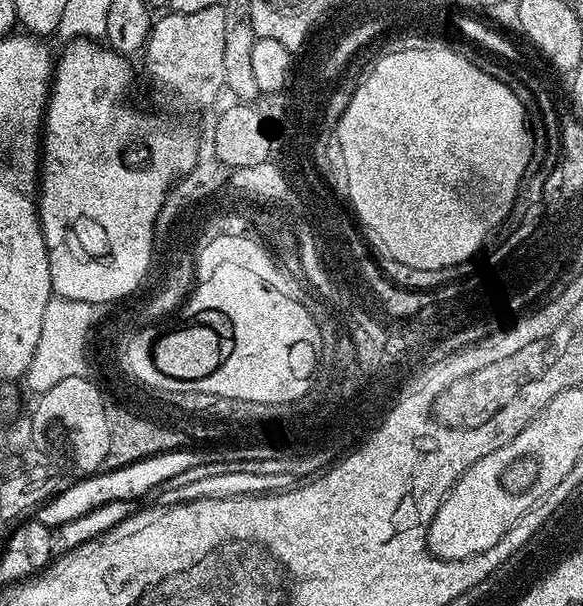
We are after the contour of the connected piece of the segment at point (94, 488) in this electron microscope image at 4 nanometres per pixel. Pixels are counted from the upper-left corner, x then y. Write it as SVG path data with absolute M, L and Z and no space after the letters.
M178 449L176 451L164 451L158 455L152 455L146 459L135 461L131 465L123 465L119 469L109 472L89 473L78 483L62 486L61 490L52 499L46 499L35 512L35 519L50 529L75 521L92 510L99 509L108 502L123 501L124 499L141 501L148 491L164 488L172 484L173 478L186 469L195 469L195 465L201 465L201 459L197 459L197 449Z

